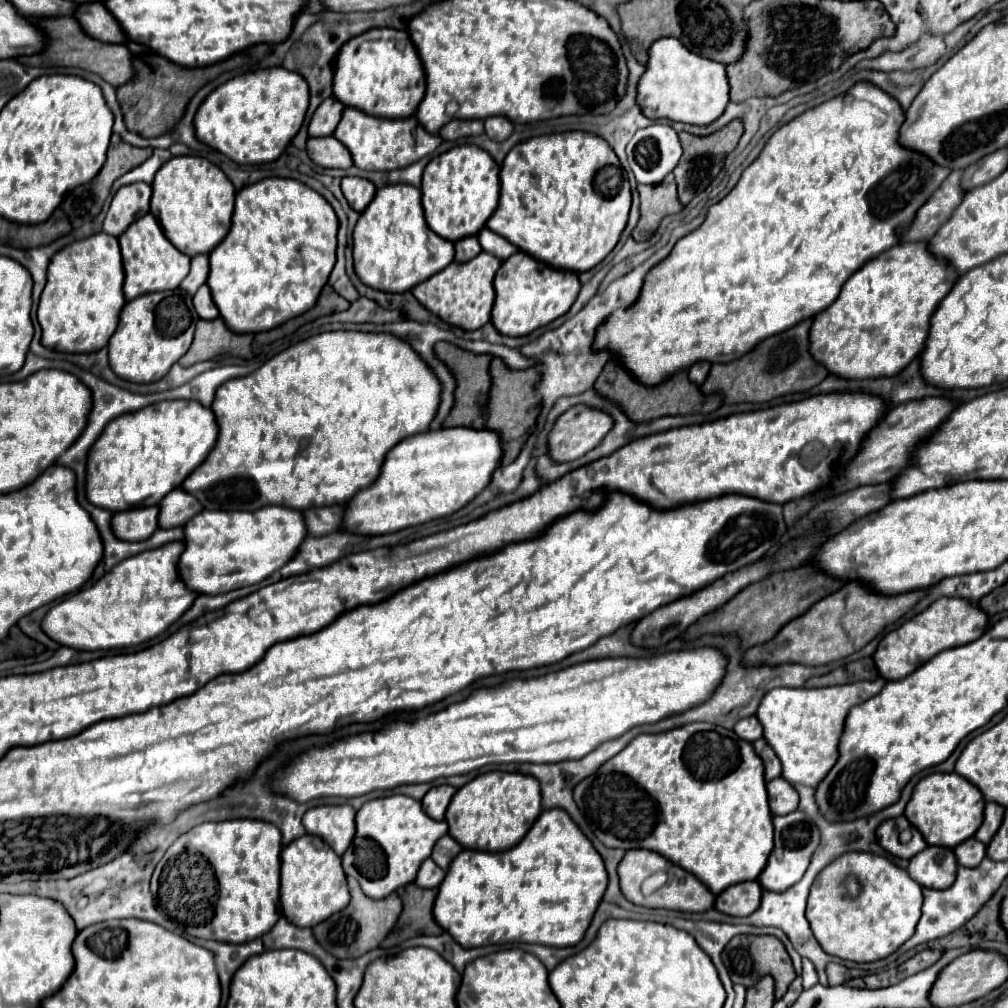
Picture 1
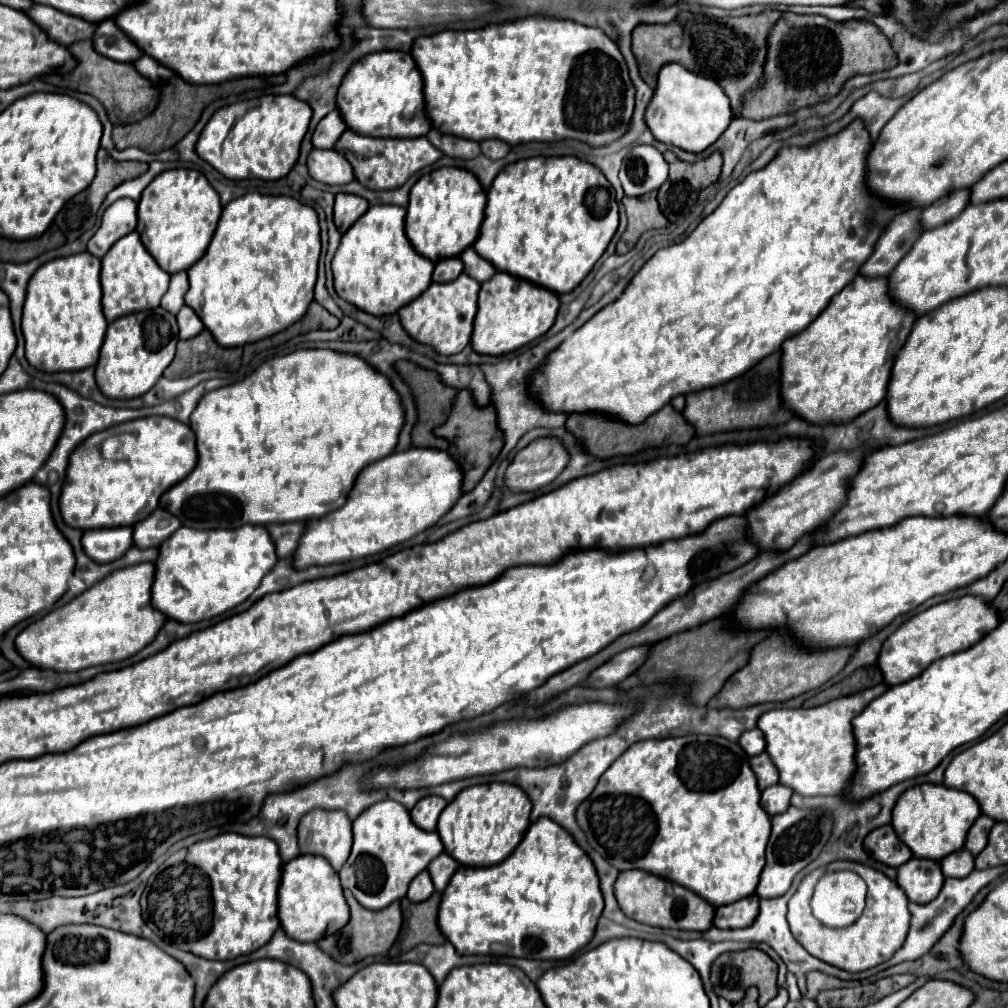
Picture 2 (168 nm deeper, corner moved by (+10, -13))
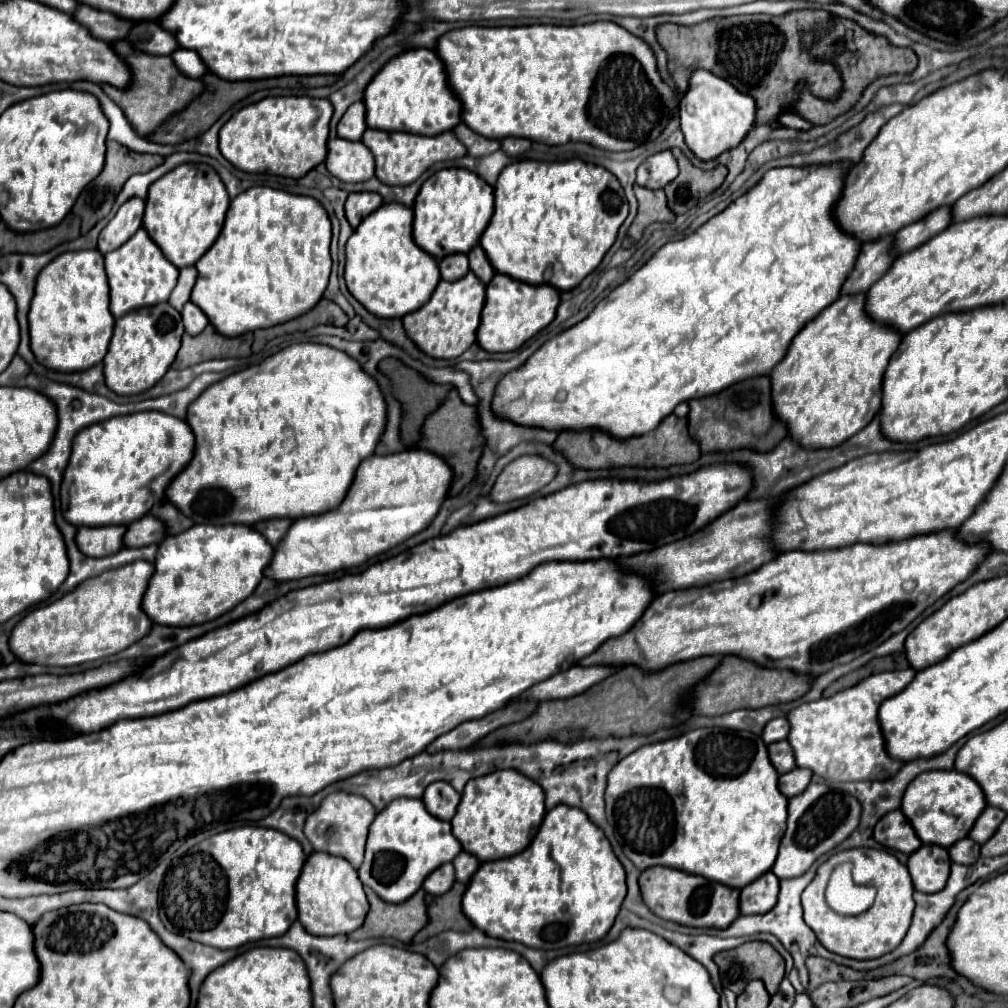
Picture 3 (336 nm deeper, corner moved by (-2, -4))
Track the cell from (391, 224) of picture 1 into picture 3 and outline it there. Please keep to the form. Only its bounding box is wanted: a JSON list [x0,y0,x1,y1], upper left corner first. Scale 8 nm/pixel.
[345,203,441,317]

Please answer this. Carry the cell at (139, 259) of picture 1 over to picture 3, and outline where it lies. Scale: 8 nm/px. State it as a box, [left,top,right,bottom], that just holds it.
[105,227,179,319]

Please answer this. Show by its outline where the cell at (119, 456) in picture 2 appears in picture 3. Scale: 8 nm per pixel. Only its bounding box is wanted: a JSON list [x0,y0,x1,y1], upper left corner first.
[61,411,195,527]

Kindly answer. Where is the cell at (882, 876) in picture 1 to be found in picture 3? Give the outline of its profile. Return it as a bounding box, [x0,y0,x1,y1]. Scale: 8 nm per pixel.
[801,849,915,959]

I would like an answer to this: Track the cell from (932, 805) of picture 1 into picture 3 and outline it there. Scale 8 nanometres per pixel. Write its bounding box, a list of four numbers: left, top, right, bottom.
[901,769,985,847]

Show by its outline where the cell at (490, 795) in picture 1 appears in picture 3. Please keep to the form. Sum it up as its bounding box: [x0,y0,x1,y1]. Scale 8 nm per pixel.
[451,769,543,861]

